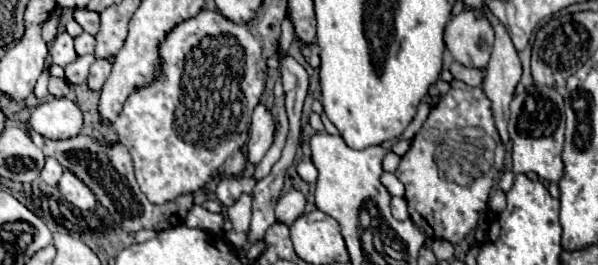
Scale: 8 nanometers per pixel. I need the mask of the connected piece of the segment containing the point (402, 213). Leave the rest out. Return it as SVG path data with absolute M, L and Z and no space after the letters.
M392 197L392 215L394 219L398 221L406 221L410 215L408 215L408 205L406 205L406 199L402 197Z

